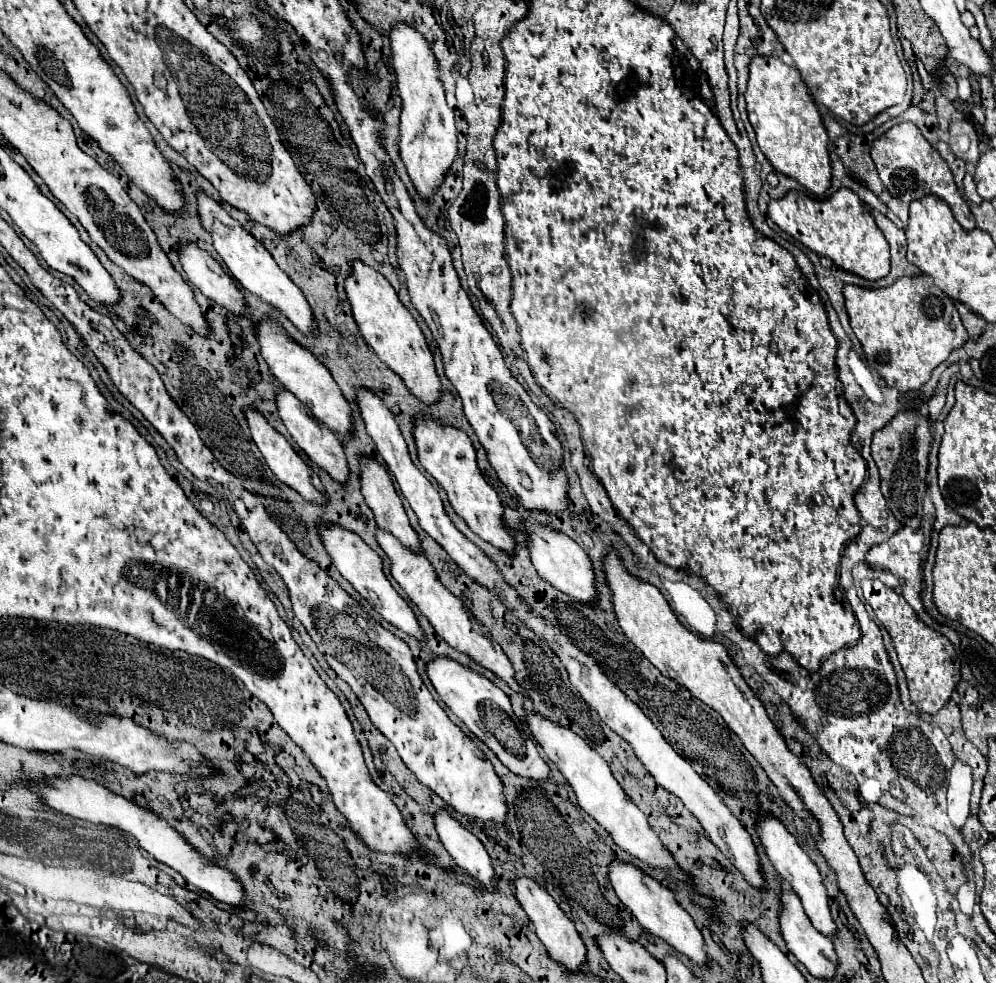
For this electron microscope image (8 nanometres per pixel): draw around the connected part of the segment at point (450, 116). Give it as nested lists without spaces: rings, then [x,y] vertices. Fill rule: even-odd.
[[[396,25],[392,29],[392,61],[398,77],[398,93],[402,97],[400,115],[400,157],[406,171],[424,201],[430,201],[434,191],[442,185],[456,153],[454,113],[444,99],[444,87],[438,79],[438,63],[428,41],[410,25]]]

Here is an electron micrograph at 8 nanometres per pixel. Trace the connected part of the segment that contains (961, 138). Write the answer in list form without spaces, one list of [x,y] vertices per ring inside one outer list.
[[[966,119],[952,121],[948,133],[950,133],[948,145],[950,145],[952,153],[958,159],[976,165],[978,163],[978,157],[980,157],[980,139],[976,135],[972,123],[966,121]]]

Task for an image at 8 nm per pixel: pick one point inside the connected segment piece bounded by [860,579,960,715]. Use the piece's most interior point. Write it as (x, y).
(928, 659)

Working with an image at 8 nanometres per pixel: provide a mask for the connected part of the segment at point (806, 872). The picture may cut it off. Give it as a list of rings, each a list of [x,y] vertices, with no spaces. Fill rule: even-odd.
[[[762,817],[758,821],[760,825],[756,825],[756,831],[762,839],[762,845],[766,847],[766,855],[772,861],[772,865],[776,867],[776,871],[780,873],[780,877],[790,883],[790,887],[794,889],[794,893],[800,897],[806,915],[810,917],[812,925],[826,937],[836,937],[838,929],[832,921],[830,915],[830,907],[828,907],[828,897],[826,897],[826,887],[822,885],[822,875],[818,871],[818,867],[812,863],[812,859],[802,851],[802,847],[796,843],[796,839],[782,827],[780,821],[776,821],[774,817]]]

